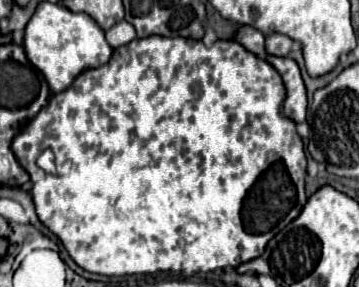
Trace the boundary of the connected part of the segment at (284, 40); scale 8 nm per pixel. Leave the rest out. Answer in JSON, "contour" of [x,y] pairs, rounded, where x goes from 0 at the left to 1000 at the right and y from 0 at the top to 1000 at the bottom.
{"contour":[[[755,118],[744,125],[744,181],[766,195],[799,195],[816,160],[816,139],[794,118]]]}

